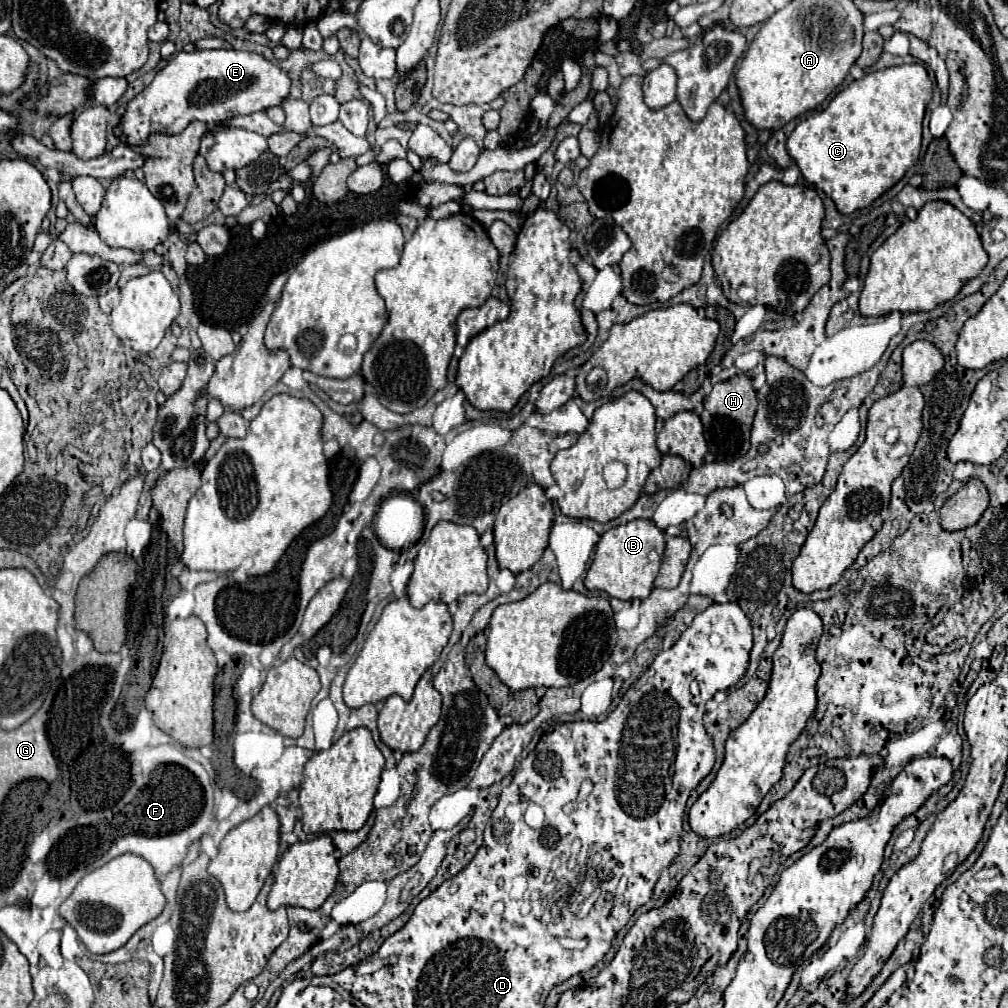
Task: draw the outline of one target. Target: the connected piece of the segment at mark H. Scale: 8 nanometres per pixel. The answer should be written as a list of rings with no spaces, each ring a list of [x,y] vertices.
[[[735,375],[727,381],[713,385],[711,393],[705,399],[705,411],[701,413],[701,421],[705,427],[709,453],[717,461],[735,461],[749,451],[749,433],[755,411],[757,411],[757,397],[751,387],[751,377]]]

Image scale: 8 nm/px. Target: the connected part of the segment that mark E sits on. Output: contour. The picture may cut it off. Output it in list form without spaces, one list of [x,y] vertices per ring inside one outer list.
[[[181,51],[177,53],[155,79],[129,103],[121,115],[119,127],[123,131],[123,141],[127,145],[143,145],[149,135],[179,135],[189,123],[203,121],[213,125],[235,115],[249,115],[255,111],[281,105],[289,95],[287,73],[267,61],[263,55],[249,51]]]

